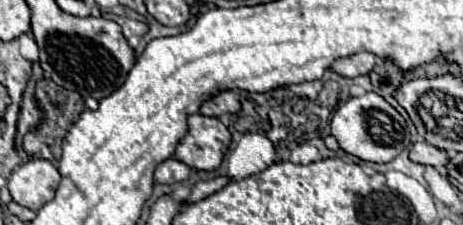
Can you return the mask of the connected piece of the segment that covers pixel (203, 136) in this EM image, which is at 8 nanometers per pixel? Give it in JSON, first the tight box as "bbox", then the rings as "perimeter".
{"bbox":[174,113,230,171],"perimeter":[[[196,113],[196,115],[188,117],[188,133],[180,139],[180,145],[174,153],[174,157],[192,169],[214,171],[220,167],[228,147],[230,147],[230,131],[222,125],[222,121],[216,117],[204,117],[200,113]]]}

